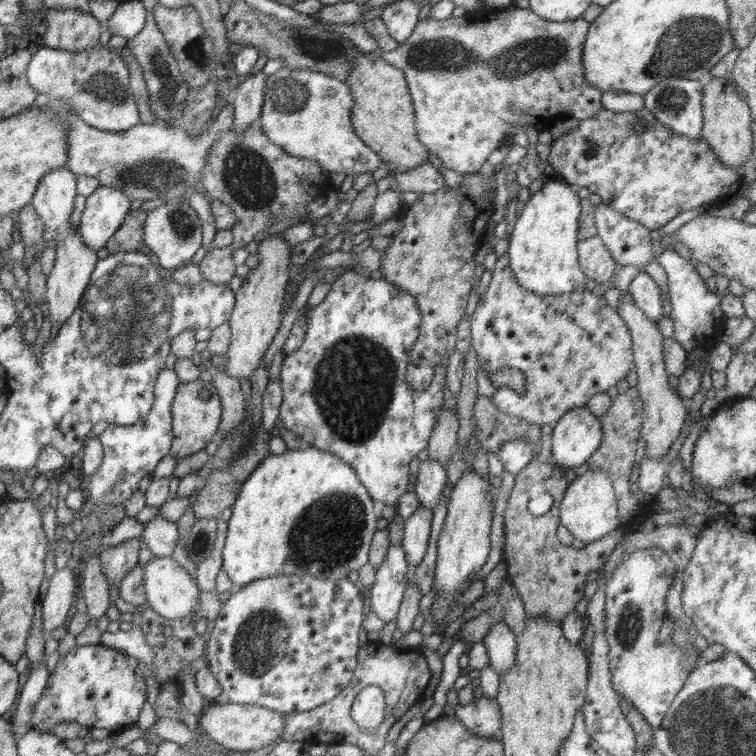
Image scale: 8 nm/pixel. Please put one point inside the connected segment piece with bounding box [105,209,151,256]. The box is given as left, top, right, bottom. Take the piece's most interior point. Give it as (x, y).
(129, 237)

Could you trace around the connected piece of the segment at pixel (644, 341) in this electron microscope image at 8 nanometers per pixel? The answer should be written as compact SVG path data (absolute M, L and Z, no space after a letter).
M629 292L627 295L620 295L620 310L618 312L629 328L633 343L634 369L638 374L636 390L643 402L639 433L646 442L645 456L648 459L665 456L682 431L685 418L688 416L688 404L675 393L674 389L670 388L670 374L666 370L663 355L664 337L658 331L656 323L650 320L641 308L638 308Z

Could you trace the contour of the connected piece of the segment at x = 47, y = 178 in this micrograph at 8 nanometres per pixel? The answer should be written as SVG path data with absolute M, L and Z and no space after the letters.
M66 167L48 171L38 183L31 206L42 218L46 230L45 238L53 238L60 228L68 224L74 210L77 192L77 175Z

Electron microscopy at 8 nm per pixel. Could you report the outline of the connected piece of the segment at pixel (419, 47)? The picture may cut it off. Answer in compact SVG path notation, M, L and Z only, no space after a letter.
M512 5L505 10L492 10L489 7L480 12L472 11L470 20L463 17L450 17L444 20L436 20L427 17L425 20L418 21L411 36L401 44L394 52L381 52L382 58L388 64L398 68L406 78L407 89L411 97L411 102L414 108L416 136L420 144L424 144L429 150L430 155L437 156L443 166L454 170L459 174L478 173L482 168L482 164L488 160L488 157L496 148L500 147L506 140L512 137L512 131L516 127L524 130L528 135L528 141L535 145L538 144L538 135L540 132L547 131L549 125L557 120L564 118L576 118L578 121L594 118L598 112L602 112L603 105L601 104L601 92L597 88L592 88L586 80L584 80L584 68L582 68L582 50L589 29L589 21L582 17L573 21L554 22L546 20L538 16L530 7L520 8Z

